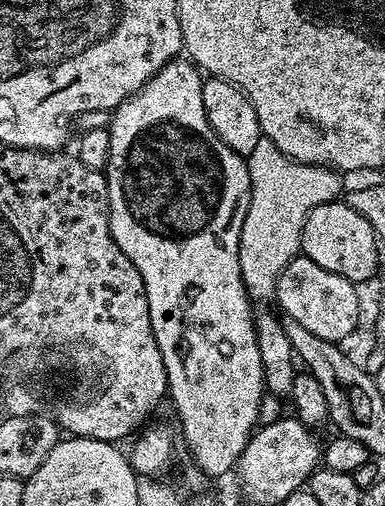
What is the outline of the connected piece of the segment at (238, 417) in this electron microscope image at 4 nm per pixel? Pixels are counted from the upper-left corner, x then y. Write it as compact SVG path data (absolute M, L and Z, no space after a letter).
M176 59L170 61L153 79L149 79L129 99L122 101L110 114L111 125L107 129L109 135L109 159L105 176L109 191L109 227L117 247L129 255L133 267L141 271L141 279L145 283L145 295L149 299L149 315L153 335L157 339L157 347L161 351L161 359L165 363L167 372L167 392L169 401L175 404L175 413L179 416L179 429L183 432L183 441L191 448L191 457L195 465L203 473L211 477L219 477L236 468L239 456L251 442L251 435L255 432L259 422L259 408L265 394L265 378L261 351L257 347L255 334L255 317L251 308L247 286L243 284L241 267L239 266L239 235L245 223L245 215L249 211L251 198L251 180L247 170L247 162L237 151L225 147L219 136L209 127L209 119L205 115L205 99L201 99L204 78L200 70L190 60Z

